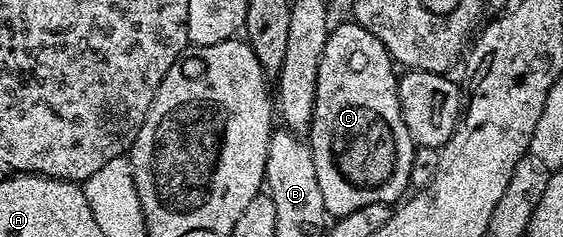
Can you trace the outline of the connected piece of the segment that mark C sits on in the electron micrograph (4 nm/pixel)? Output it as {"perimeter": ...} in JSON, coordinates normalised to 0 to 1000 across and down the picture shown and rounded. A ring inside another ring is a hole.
{"perimeter":[[[597,97],[586,122],[577,228],[570,228],[570,278],[563,278],[563,414],[549,603],[563,768],[570,781],[570,835],[577,835],[577,886],[590,916],[627,903],[627,886],[641,886],[641,869],[694,869],[718,840],[728,781],[728,705],[734,700],[741,612],[719,536],[719,498],[712,498],[703,274],[680,181],[639,101]]]}

